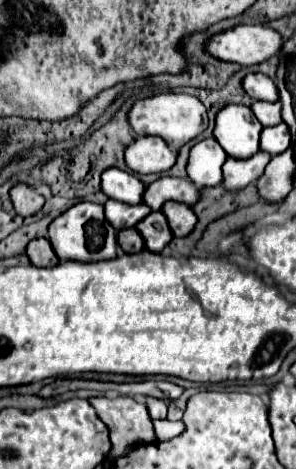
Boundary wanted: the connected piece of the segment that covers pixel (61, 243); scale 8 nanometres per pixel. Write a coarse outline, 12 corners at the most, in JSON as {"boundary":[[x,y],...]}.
{"boundary":[[81,201],[49,225],[59,259],[117,257],[103,207]]}

